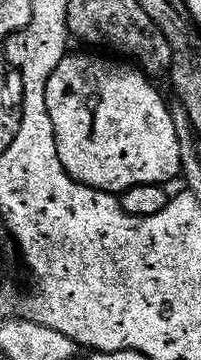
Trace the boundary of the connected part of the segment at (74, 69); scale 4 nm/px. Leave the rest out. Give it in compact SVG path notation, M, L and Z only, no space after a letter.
M85 52L78 56L65 55L47 82L47 114L51 114L51 126L55 130L59 162L63 162L73 180L96 192L120 194L140 184L168 185L168 180L175 179L181 172L181 140L164 98L153 85L156 83L120 59Z

